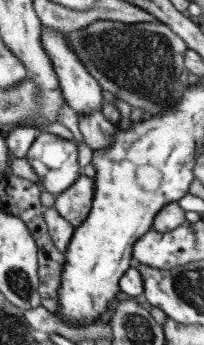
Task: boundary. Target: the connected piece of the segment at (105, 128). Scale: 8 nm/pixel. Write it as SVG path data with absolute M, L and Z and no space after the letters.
M91 110L88 114L76 114L76 117L83 143L89 149L105 149L110 144L117 126L104 118L99 110Z

